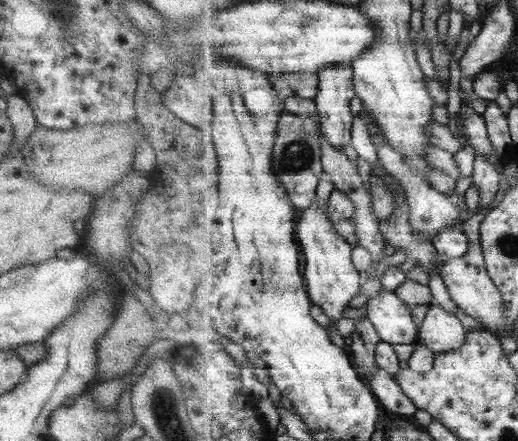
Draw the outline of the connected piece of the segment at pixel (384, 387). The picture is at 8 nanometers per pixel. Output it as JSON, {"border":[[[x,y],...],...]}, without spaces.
{"border":[[[377,369],[371,373],[369,385],[380,398],[386,412],[391,412],[401,418],[412,419],[420,408],[404,391],[395,376],[385,369]]]}

